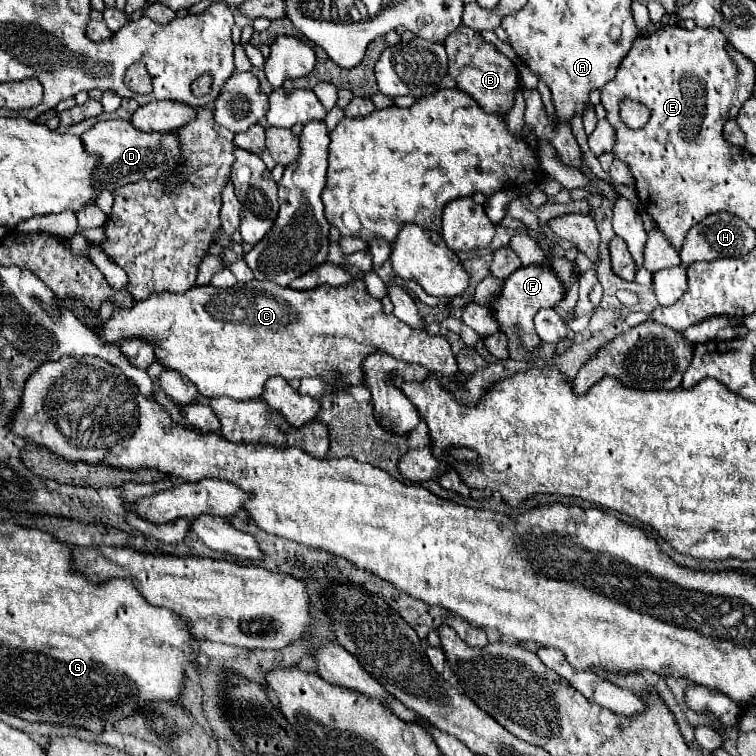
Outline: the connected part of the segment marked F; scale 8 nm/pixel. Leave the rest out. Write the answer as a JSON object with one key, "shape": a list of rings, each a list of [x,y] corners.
{"shape":[[[521,266],[517,272],[513,272],[505,282],[501,292],[497,294],[497,298],[489,304],[493,318],[501,324],[501,326],[517,326],[519,328],[519,340],[523,350],[533,352],[541,338],[537,336],[535,328],[533,328],[533,316],[543,308],[543,306],[555,306],[565,298],[565,288],[561,284],[561,280],[557,278],[555,270],[551,266]]]}

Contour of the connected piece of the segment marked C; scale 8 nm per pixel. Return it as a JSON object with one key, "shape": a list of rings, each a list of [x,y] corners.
{"shape":[[[253,280],[249,284],[235,284],[231,288],[215,288],[213,284],[189,288],[183,294],[161,292],[151,294],[143,302],[135,302],[133,308],[115,308],[113,316],[99,328],[97,312],[81,306],[77,300],[63,300],[61,308],[69,308],[81,322],[101,330],[105,342],[119,342],[123,338],[147,338],[155,342],[155,356],[165,368],[181,372],[189,378],[197,390],[207,398],[229,396],[233,400],[261,398],[265,382],[273,376],[283,376],[285,380],[321,376],[327,386],[335,390],[345,390],[349,386],[365,384],[363,360],[381,350],[409,364],[419,364],[429,372],[439,372],[445,378],[457,378],[459,366],[451,352],[451,344],[443,336],[431,336],[427,330],[409,328],[405,322],[397,320],[393,314],[385,314],[381,302],[371,298],[365,290],[363,280],[355,280],[349,286],[317,286],[313,290],[293,290],[283,288],[273,282]]]}

